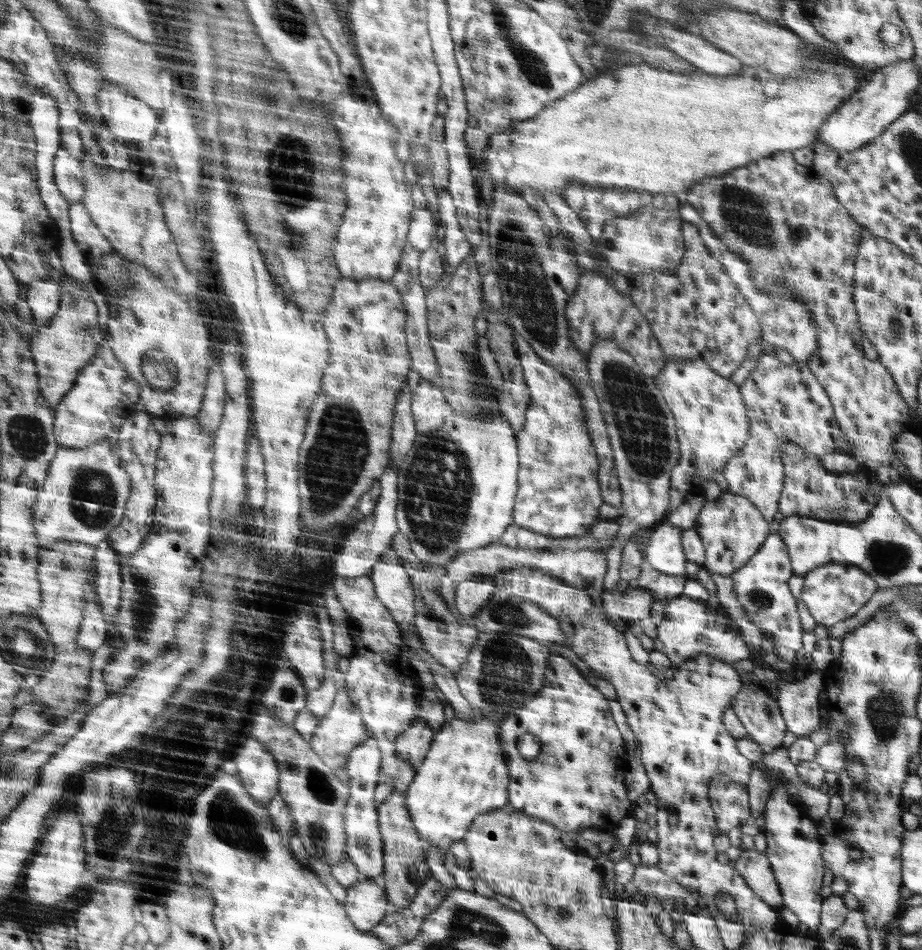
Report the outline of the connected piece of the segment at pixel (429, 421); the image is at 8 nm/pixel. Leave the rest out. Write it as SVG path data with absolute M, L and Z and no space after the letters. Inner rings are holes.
M421 378L412 394L411 411L418 434L438 431L449 413L443 388L436 381Z

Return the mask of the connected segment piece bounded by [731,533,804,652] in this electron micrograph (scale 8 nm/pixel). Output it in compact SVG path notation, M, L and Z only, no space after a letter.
M770 534L759 552L736 573L732 573L731 579L738 602L744 607L745 617L761 630L762 640L765 638L780 646L802 652L804 630L796 612L796 600L788 590L792 570L790 570L791 558L788 558L789 552L786 552L786 549L787 545L781 535Z

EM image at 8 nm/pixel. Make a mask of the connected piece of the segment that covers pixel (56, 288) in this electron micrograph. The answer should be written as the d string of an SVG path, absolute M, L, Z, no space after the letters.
M39 280L29 284L26 301L31 307L38 328L48 325L60 312L63 302L63 286L56 280Z

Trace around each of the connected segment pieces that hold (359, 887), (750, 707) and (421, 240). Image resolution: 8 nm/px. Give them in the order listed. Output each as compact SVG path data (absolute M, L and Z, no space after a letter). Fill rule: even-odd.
M360 877L346 892L344 906L347 906L348 918L362 932L371 933L391 908L381 881Z
M741 685L731 709L744 726L747 738L754 740L764 754L780 748L786 726L780 716L777 699L761 688L752 691Z
M427 207L416 209L412 216L408 245L421 253L430 249L439 226L436 212L430 211Z

